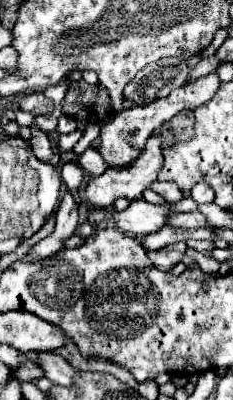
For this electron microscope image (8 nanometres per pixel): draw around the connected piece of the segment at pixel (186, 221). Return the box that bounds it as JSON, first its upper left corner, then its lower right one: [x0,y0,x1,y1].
[169,211,207,229]

